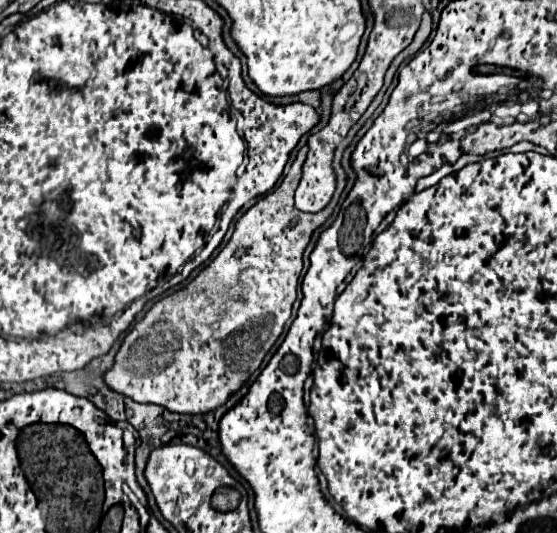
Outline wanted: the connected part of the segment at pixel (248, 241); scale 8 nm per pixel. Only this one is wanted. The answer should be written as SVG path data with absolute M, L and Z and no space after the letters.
M304 146L304 148L300 150L300 156L298 156L296 162L290 166L290 170L288 170L288 174L282 178L280 186L278 186L274 192L270 192L270 194L266 194L264 198L260 198L260 200L236 222L236 230L234 230L230 242L220 250L220 254L218 254L218 256L216 256L192 282L188 282L188 284L186 284L184 288L180 288L178 292L168 294L168 296L164 296L162 300L158 300L158 302L144 314L144 318L142 318L140 322L134 324L134 328L132 328L132 330L126 334L126 338L122 340L122 346L120 346L116 358L114 358L114 366L112 366L110 370L104 372L104 384L106 384L110 390L114 390L114 392L118 392L118 394L122 394L122 396L126 396L126 398L132 398L134 402L140 402L140 404L158 404L158 406L162 406L162 408L166 408L166 410L170 410L170 412L196 416L196 414L206 414L206 412L212 412L212 410L224 406L224 404L228 402L228 398L230 398L234 392L238 392L238 390L248 382L250 374L256 372L256 370L260 368L264 356L266 356L266 354L270 352L270 348L276 344L276 340L278 340L280 334L284 332L284 326L286 326L286 322L288 322L288 318L290 318L292 304L294 304L294 300L296 300L298 278L300 278L300 272L302 272L302 266L304 266L304 264L302 264L304 250L306 250L306 246L308 246L308 242L310 242L314 230L320 228L320 226L330 218L330 214L332 214L332 210L334 210L334 208L324 208L324 210L318 212L318 214L306 214L306 212L296 210L296 206L294 206L294 190L296 190L296 186L298 186L298 182L300 182L300 178L302 178L302 164L304 164L304 160L306 160L306 154L308 154L308 146Z

